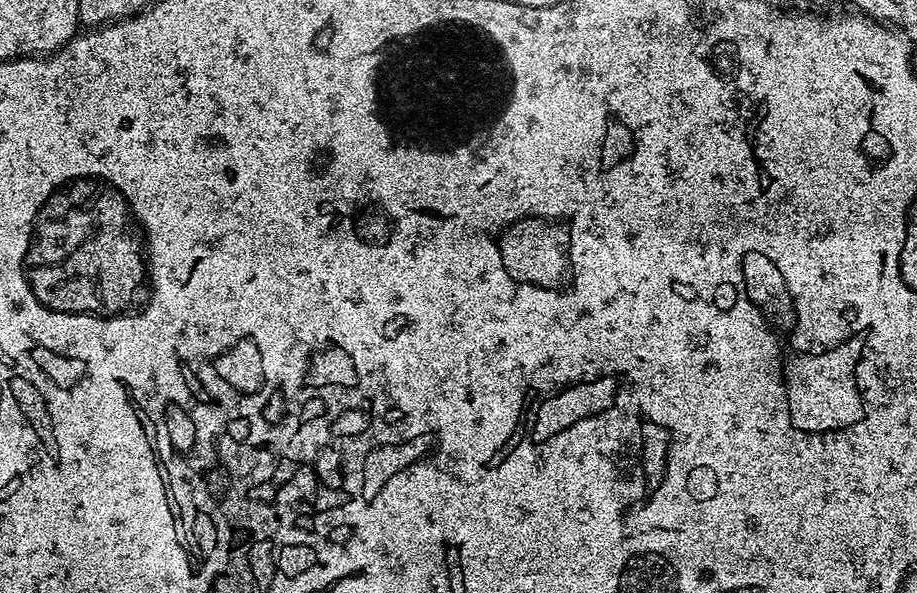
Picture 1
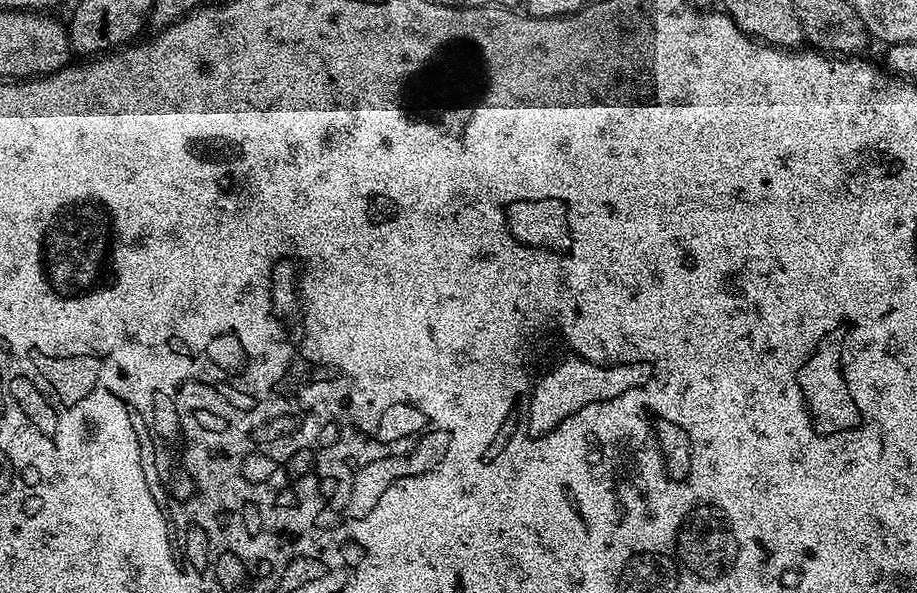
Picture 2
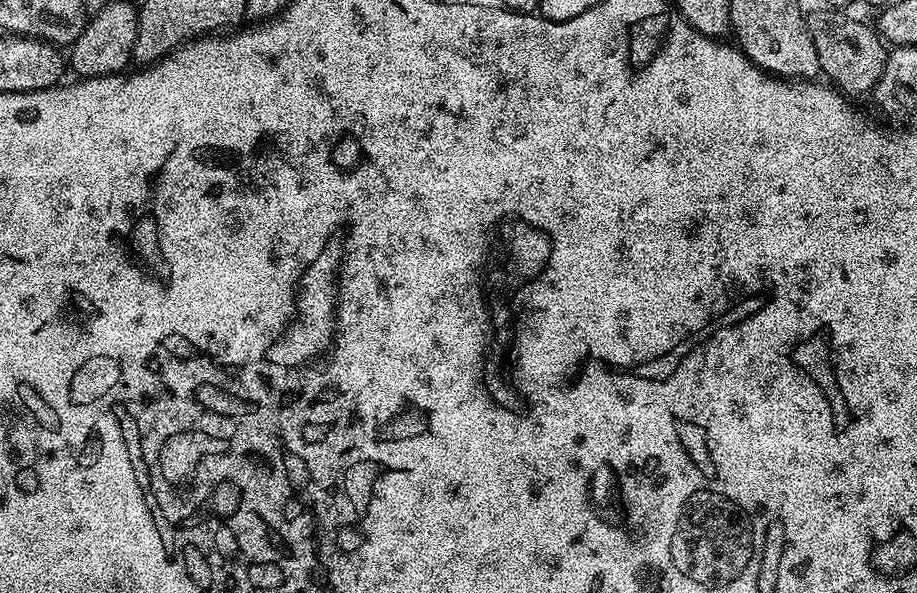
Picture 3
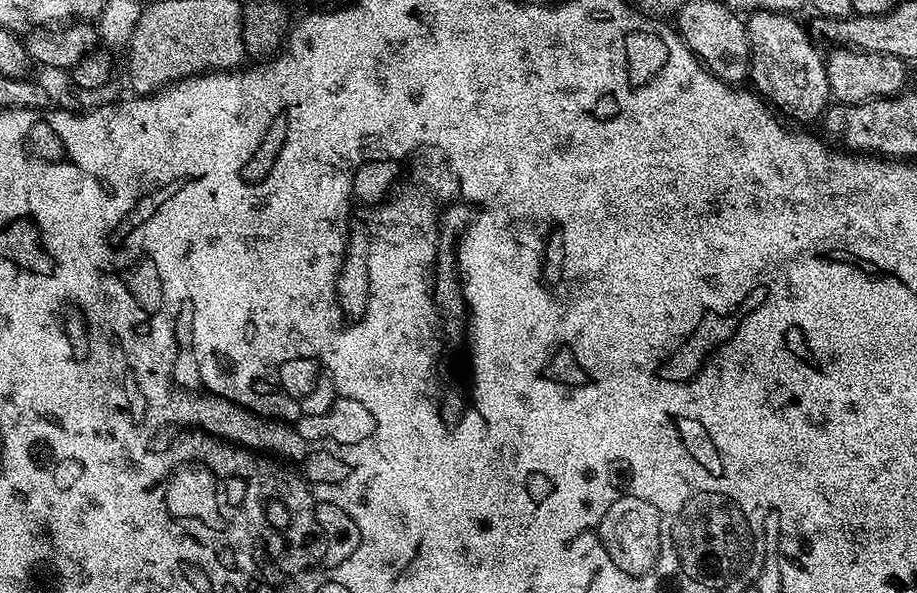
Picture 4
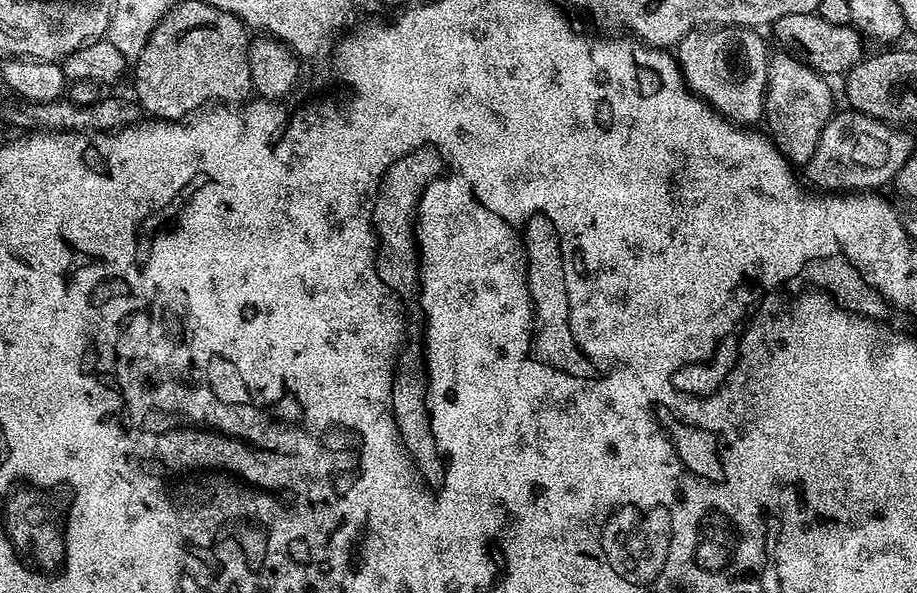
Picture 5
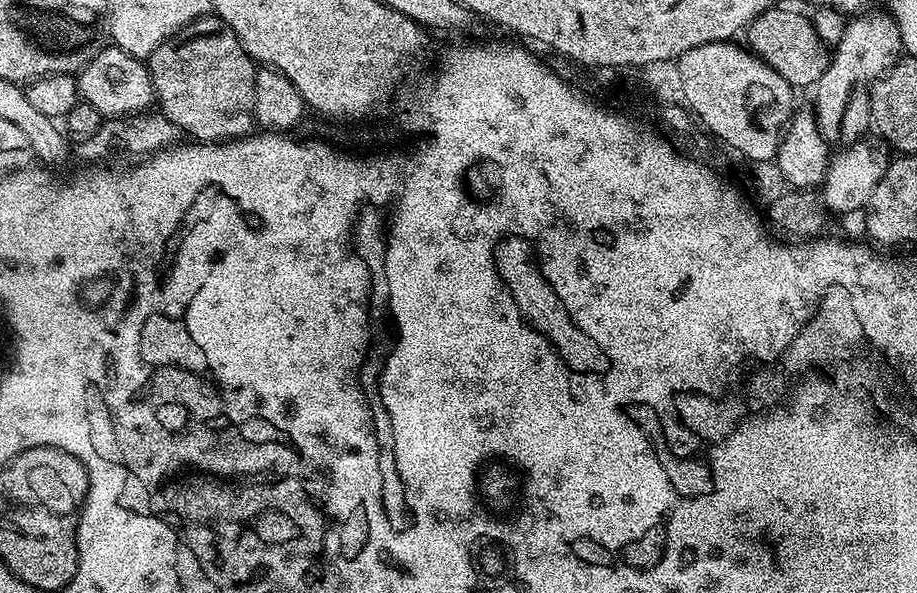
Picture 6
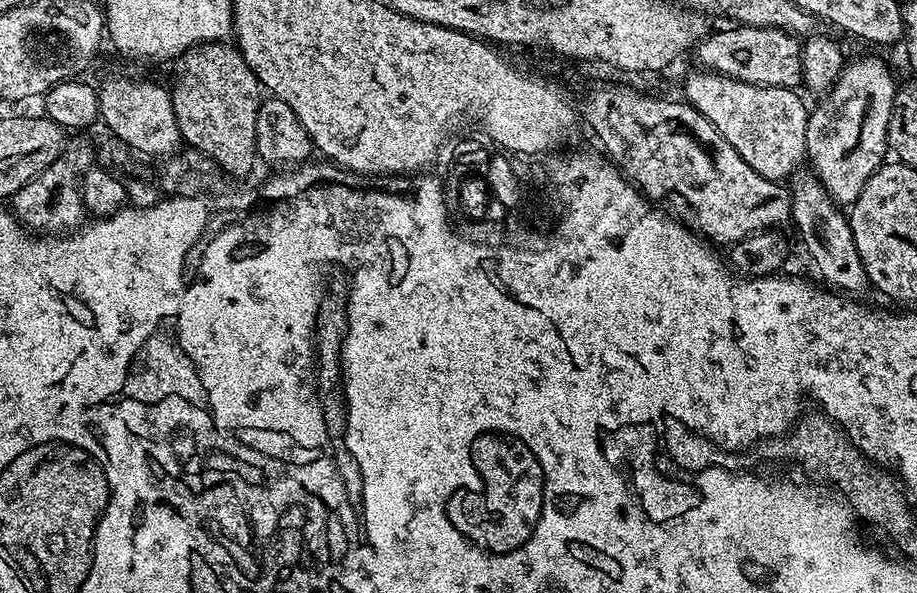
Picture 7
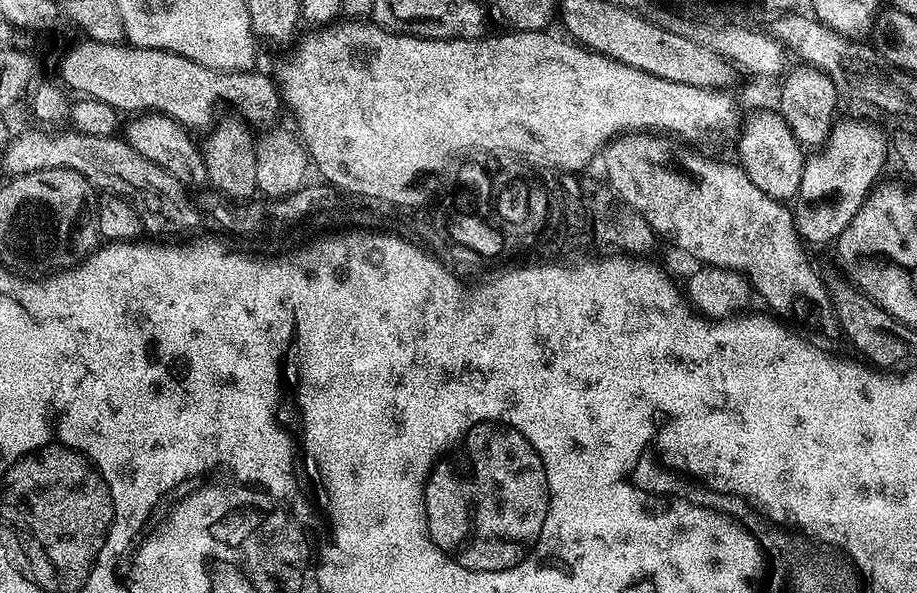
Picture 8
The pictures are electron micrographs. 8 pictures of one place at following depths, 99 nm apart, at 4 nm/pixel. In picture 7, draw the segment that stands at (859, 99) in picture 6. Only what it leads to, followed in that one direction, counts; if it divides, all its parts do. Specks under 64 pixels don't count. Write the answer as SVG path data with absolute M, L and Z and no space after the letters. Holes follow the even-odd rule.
M864 56L861 60L849 59L845 63L834 85L819 97L820 100L808 113L806 122L806 153L807 163L813 176L819 180L826 190L828 197L837 206L851 206L862 194L862 186L876 169L885 163L884 152L889 151L888 123L890 122L890 110L892 100L896 96L897 81L892 81L892 74L887 66L876 56Z

